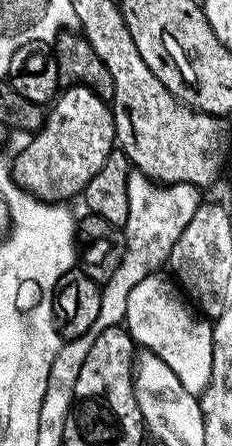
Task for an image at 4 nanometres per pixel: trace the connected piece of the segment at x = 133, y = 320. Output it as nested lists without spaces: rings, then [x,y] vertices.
[[[157,272],[146,276],[146,280],[141,280],[130,292],[130,296],[126,296],[126,316],[123,325],[137,347],[157,354],[166,364],[166,368],[170,368],[174,372],[174,376],[178,376],[178,380],[182,380],[182,388],[186,388],[186,392],[199,396],[210,384],[212,322],[197,313],[192,303],[188,301],[171,277],[163,278],[162,275],[163,273]]]

